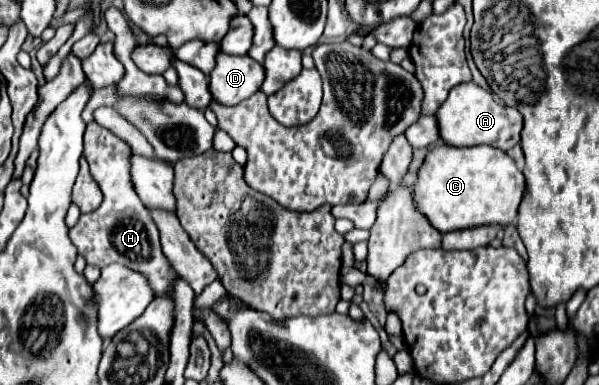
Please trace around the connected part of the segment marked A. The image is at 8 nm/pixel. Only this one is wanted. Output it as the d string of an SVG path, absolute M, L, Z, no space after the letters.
M474 82L458 84L450 90L450 96L436 112L440 136L446 144L452 146L474 146L474 144L488 144L500 150L510 150L520 142L522 132L522 114L516 108L498 104L490 92L476 86Z

